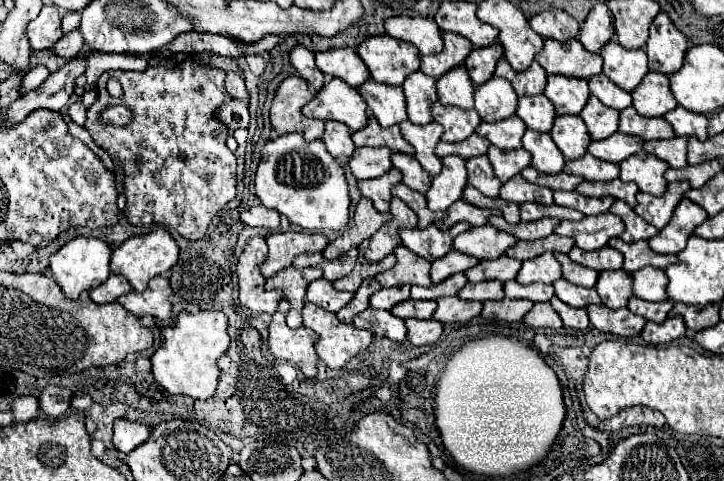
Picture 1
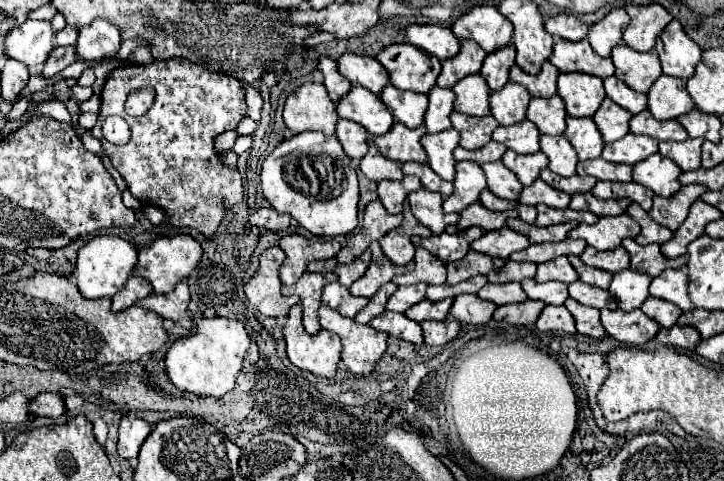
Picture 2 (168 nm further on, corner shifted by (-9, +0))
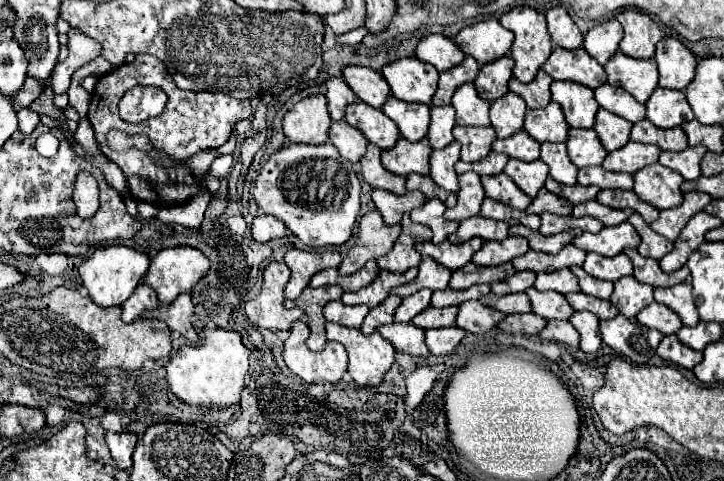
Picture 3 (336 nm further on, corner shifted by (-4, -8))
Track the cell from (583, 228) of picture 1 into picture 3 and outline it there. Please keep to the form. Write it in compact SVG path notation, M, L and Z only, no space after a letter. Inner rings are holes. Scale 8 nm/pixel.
M629 222L617 226L605 226L597 234L583 232L573 238L573 244L585 252L595 252L601 256L617 256L623 248L637 248L641 242L639 234Z

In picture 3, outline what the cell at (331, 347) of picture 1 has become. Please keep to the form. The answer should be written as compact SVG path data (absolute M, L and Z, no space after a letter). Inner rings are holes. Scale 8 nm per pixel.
M327 322L325 336L327 340L333 340L345 346L349 354L347 372L359 386L377 386L395 360L393 344L377 332L373 332L371 336L365 336L355 328Z

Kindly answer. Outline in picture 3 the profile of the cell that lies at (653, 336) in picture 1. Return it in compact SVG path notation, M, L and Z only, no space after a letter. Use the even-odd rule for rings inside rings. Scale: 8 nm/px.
M675 334L663 336L663 340L657 346L657 354L665 362L671 362L671 364L677 364L677 366L683 366L683 368L693 368L695 364L701 362L701 356L703 356L701 352L681 344Z

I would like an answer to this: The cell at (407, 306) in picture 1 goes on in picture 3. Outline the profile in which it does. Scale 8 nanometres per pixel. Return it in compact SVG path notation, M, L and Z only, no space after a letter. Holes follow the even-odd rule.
M449 306L449 308L425 308L421 312L421 316L413 316L411 324L423 330L429 328L443 328L443 326L453 326L455 324L455 316L457 316L459 308L457 306Z

